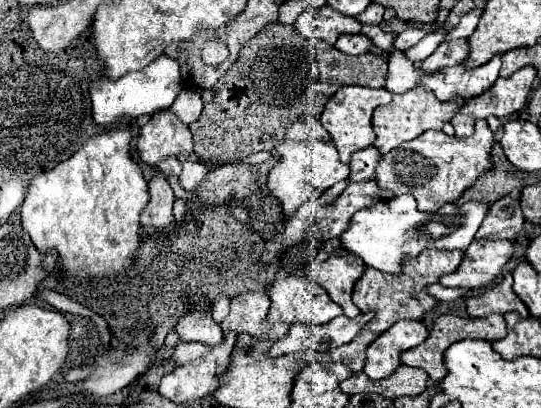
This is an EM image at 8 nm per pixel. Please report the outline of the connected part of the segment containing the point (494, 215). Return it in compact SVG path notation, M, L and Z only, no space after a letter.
M503 196L491 204L489 216L483 220L475 238L487 240L513 240L525 224L519 198Z

